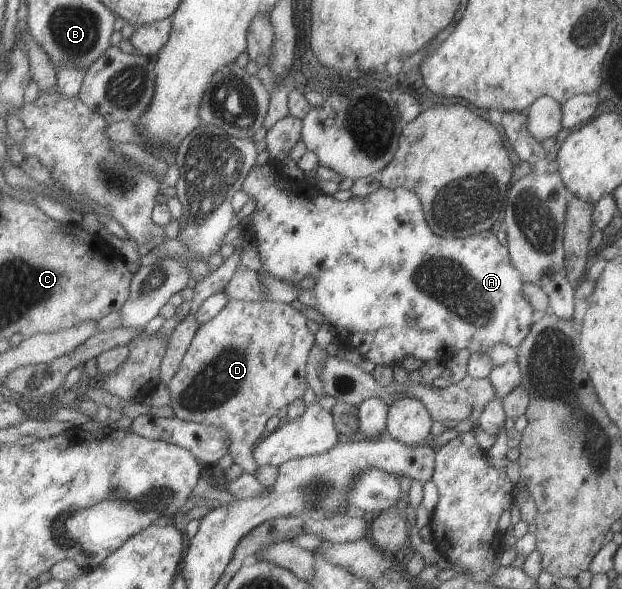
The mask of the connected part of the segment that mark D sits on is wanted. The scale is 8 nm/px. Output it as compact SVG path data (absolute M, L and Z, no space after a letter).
M229 298L228 303L210 321L199 327L197 336L193 339L189 352L185 355L185 360L183 360L183 364L179 368L179 372L175 374L175 378L171 380L171 384L168 386L171 396L170 408L173 416L190 423L217 426L217 428L225 430L229 434L229 455L232 457L233 462L240 465L243 468L243 472L255 475L260 466L257 464L257 460L255 460L254 450L257 448L259 441L267 435L265 431L267 422L273 416L277 416L283 406L288 407L293 402L301 400L303 394L307 392L307 387L310 387L309 382L307 382L307 363L310 361L310 353L316 343L316 334L309 330L307 318L293 306L278 303L277 301L257 300L257 302L253 302Z

